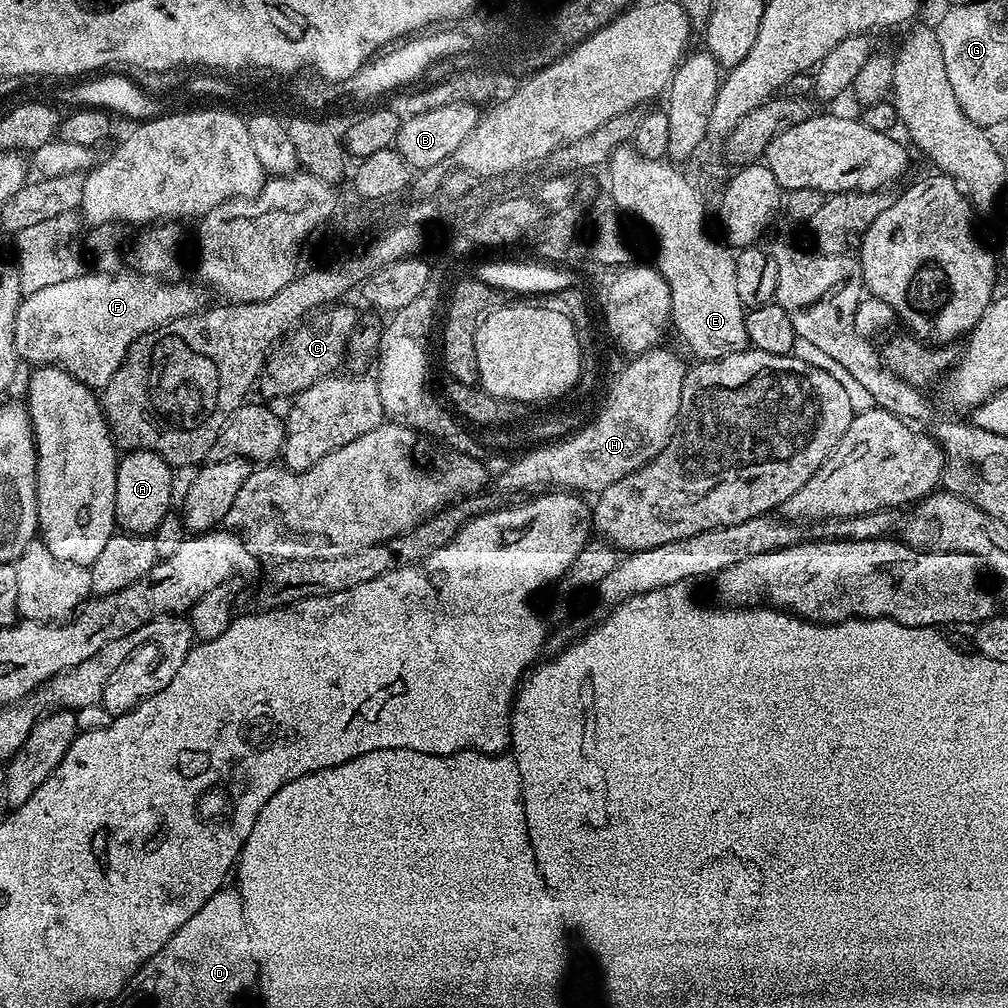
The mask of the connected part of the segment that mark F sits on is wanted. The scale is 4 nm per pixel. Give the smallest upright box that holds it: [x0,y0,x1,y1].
[16,270,201,390]

